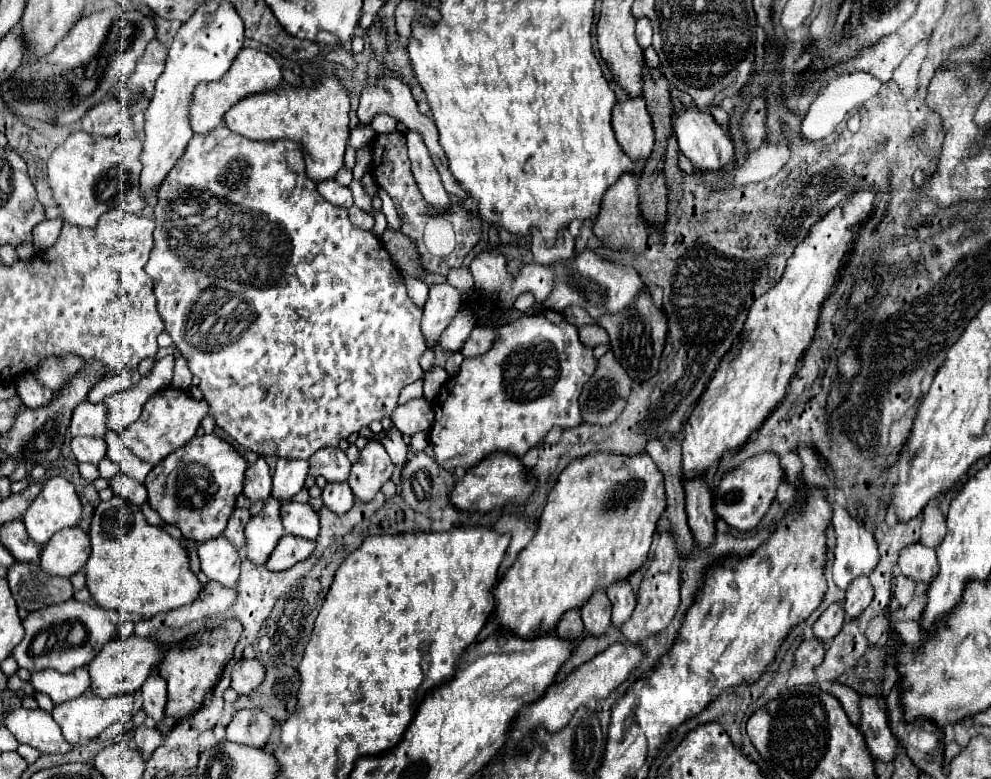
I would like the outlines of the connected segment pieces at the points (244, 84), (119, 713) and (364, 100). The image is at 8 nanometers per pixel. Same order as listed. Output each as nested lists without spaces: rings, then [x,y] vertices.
[[[242,49],[234,61],[234,65],[230,67],[230,71],[218,79],[218,81],[210,81],[210,83],[200,83],[194,91],[192,97],[192,105],[190,105],[190,123],[194,133],[206,135],[210,133],[214,127],[218,127],[224,121],[224,113],[234,107],[236,103],[240,103],[242,99],[256,95],[256,93],[266,93],[266,91],[274,91],[280,89],[284,83],[282,77],[282,69],[278,65],[278,61],[258,49]]]
[[[86,691],[84,695],[76,697],[72,701],[54,705],[52,717],[58,723],[58,727],[62,729],[62,735],[72,745],[76,745],[82,739],[94,739],[94,737],[98,737],[106,727],[110,727],[112,723],[116,723],[120,719],[128,721],[132,717],[132,713],[134,713],[132,707],[134,707],[134,697],[132,695],[118,695],[118,697],[112,697],[112,699],[100,699],[100,697],[92,695],[92,691]]]
[[[396,77],[382,79],[376,87],[366,85],[364,91],[362,91],[362,95],[360,95],[358,119],[360,119],[362,125],[370,125],[372,119],[374,119],[376,115],[380,115],[380,113],[386,113],[386,115],[394,117],[398,123],[406,123],[406,129],[410,129],[410,131],[418,131],[418,133],[422,135],[422,139],[424,139],[426,145],[428,145],[426,149],[430,151],[430,155],[432,155],[432,159],[434,159],[434,165],[436,165],[436,169],[438,169],[438,173],[440,173],[440,179],[442,179],[442,183],[444,183],[444,189],[446,189],[450,195],[454,195],[454,197],[458,197],[458,199],[464,199],[466,193],[454,183],[454,179],[452,179],[452,175],[450,175],[450,171],[448,171],[446,157],[444,157],[442,147],[440,147],[440,143],[438,143],[438,131],[436,131],[436,125],[434,125],[434,121],[432,121],[428,115],[422,115],[422,113],[418,111],[416,101],[414,101],[414,97],[412,97],[412,93],[410,93],[410,87],[404,85],[404,83],[402,83],[400,79],[396,79]]]

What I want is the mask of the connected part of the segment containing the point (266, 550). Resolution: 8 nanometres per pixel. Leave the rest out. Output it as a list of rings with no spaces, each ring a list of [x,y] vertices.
[[[268,499],[264,509],[258,515],[250,517],[244,535],[246,535],[246,559],[250,559],[254,567],[264,565],[274,547],[278,545],[280,537],[284,535],[280,523],[280,503],[276,499]]]

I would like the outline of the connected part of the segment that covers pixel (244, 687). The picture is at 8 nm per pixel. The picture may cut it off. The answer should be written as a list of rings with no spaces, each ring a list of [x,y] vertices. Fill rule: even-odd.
[[[240,659],[234,665],[232,671],[232,689],[238,695],[246,695],[250,691],[254,691],[264,679],[264,667],[260,665],[258,659]]]

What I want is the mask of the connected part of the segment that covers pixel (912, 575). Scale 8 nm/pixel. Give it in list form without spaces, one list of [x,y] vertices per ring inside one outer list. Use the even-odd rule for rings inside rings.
[[[918,543],[908,545],[900,551],[898,567],[904,577],[908,577],[912,581],[930,583],[930,579],[934,579],[934,575],[938,575],[936,551],[924,547],[924,545],[918,545]]]

